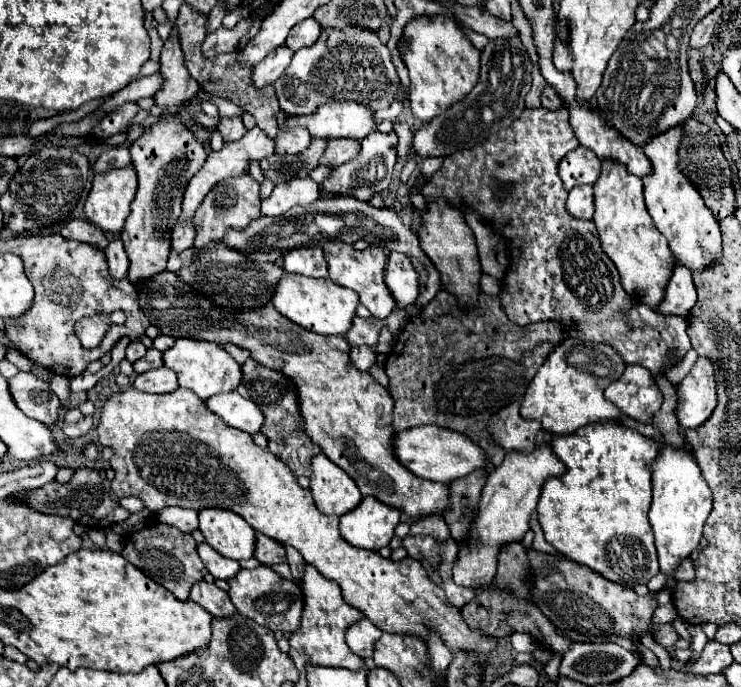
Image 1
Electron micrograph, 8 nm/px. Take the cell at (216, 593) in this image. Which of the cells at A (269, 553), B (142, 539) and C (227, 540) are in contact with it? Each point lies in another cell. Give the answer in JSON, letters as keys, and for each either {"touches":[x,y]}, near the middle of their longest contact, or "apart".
{"A":"apart","B":{"touches":[192,586]},"C":"apart"}

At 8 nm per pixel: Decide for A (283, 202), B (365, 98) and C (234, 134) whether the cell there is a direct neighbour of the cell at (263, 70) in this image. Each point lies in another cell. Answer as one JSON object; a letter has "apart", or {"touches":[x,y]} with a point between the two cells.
{"A":"apart","B":{"touches":[286,68]},"C":"apart"}

